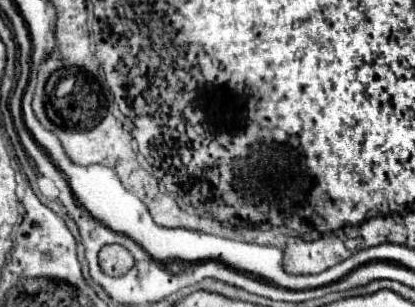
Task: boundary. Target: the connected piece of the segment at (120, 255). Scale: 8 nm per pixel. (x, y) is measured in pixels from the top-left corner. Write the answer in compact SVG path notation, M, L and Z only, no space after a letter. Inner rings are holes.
M104 245L100 249L100 255L98 255L98 261L100 261L100 267L106 275L124 275L126 271L132 269L134 265L134 259L130 255L128 249L124 249L122 245Z

